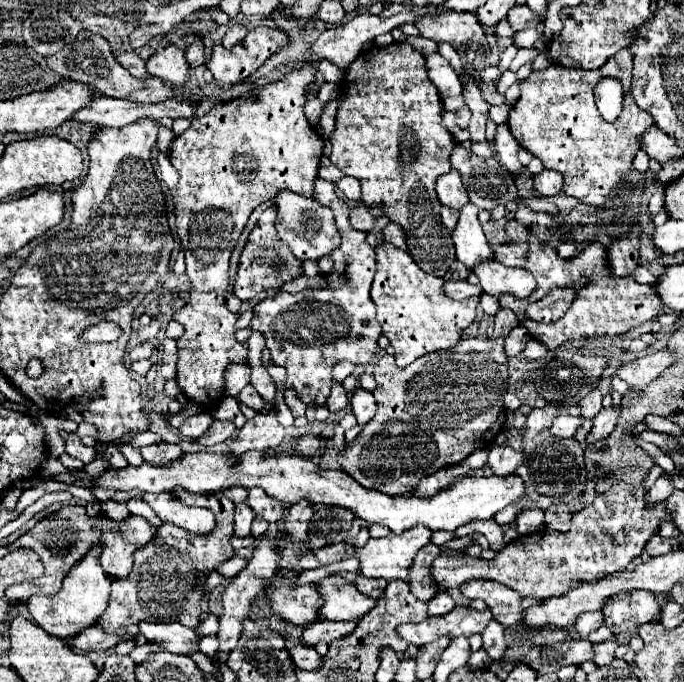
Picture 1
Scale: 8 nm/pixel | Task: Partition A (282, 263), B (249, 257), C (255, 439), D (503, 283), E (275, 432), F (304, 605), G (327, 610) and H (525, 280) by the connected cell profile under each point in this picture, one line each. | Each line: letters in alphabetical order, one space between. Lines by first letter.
A B
C E
D H
F
G

